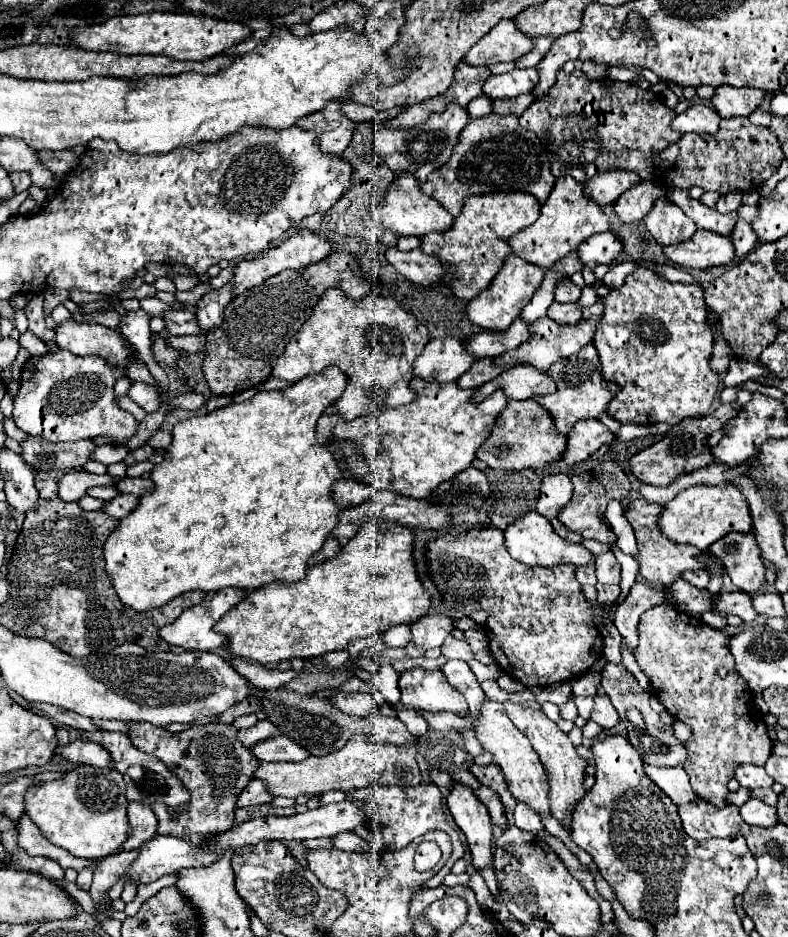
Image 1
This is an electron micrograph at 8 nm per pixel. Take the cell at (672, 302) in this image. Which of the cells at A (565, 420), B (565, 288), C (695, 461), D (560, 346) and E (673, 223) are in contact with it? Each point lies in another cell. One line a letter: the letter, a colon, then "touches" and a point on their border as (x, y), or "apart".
A: touches (605, 377)
B: apart
C: touches (686, 418)
D: touches (594, 329)
E: apart

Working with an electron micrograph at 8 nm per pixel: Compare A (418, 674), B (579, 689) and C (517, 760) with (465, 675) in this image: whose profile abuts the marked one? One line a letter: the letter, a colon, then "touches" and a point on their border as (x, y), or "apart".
A: touches (457, 689)
B: apart
C: touches (479, 711)

